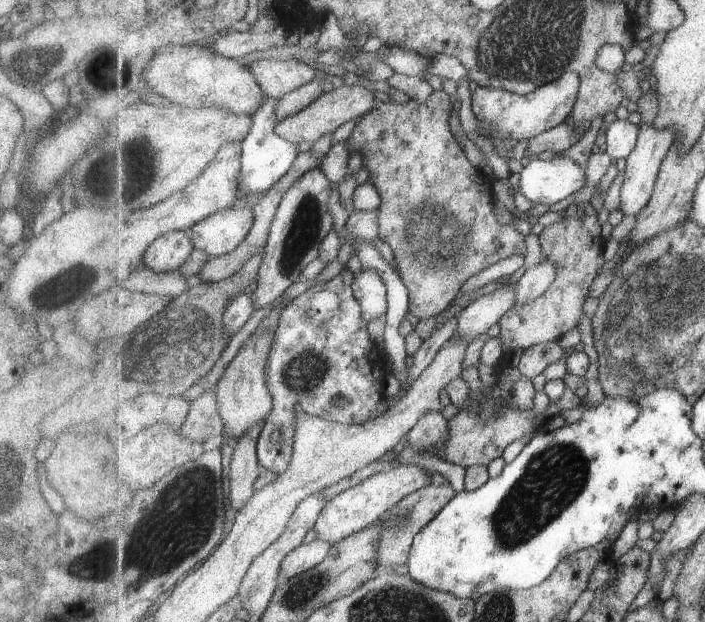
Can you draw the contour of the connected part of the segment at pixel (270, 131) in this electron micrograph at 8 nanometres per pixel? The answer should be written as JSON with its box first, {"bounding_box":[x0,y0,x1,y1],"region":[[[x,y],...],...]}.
{"bounding_box":[239,97,300,196],"region":[[[266,97],[265,102],[255,112],[254,124],[249,136],[242,142],[242,167],[239,174],[239,192],[243,196],[255,196],[261,192],[271,190],[279,181],[294,175],[293,166],[299,158],[300,152],[296,144],[281,138],[275,132],[275,124],[278,122],[277,104],[279,99]]]}

